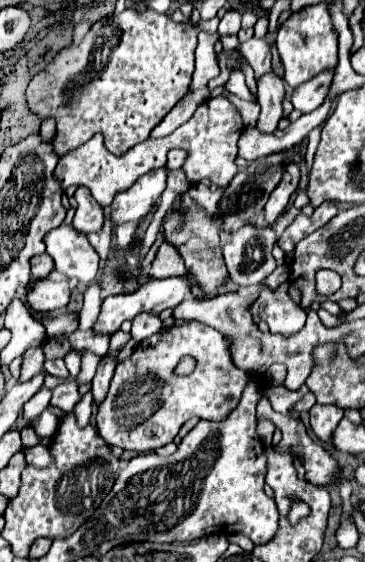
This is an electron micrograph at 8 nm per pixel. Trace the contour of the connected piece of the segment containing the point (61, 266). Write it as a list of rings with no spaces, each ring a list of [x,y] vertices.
[[[59,226],[55,230],[51,230],[45,236],[45,244],[47,244],[47,254],[55,260],[55,268],[59,272],[63,272],[69,278],[77,278],[81,284],[91,284],[97,278],[99,272],[99,254],[95,252],[95,248],[89,244],[87,236],[77,232],[73,226]]]

